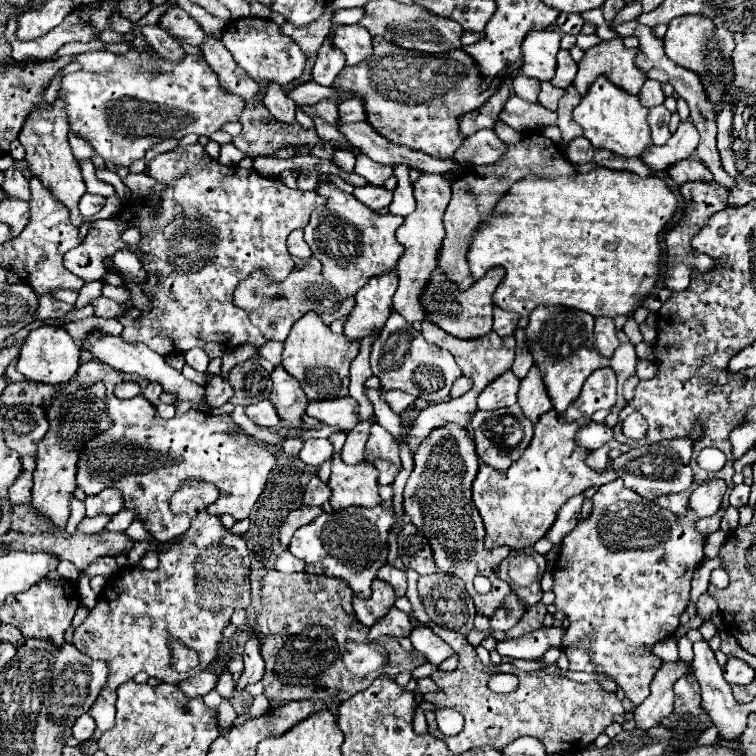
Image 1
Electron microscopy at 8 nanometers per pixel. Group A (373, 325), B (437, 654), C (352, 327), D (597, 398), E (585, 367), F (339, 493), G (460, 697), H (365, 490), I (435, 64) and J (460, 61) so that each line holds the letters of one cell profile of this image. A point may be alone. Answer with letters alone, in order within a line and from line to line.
A C
B
D
E
F H
G
I J

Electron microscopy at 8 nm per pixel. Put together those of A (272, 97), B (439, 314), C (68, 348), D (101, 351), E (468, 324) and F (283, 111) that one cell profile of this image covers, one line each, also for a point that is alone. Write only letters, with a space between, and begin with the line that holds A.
A F
B E
C
D

